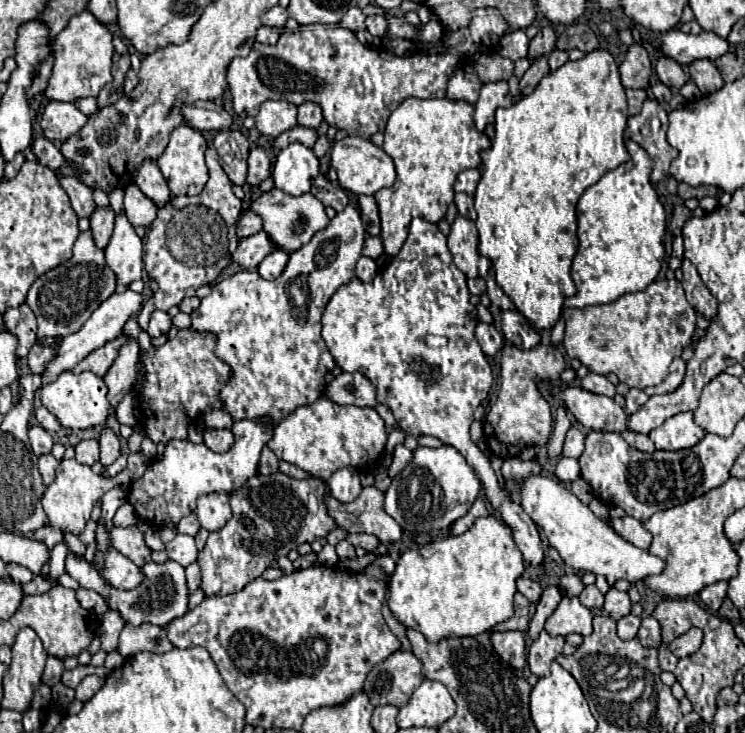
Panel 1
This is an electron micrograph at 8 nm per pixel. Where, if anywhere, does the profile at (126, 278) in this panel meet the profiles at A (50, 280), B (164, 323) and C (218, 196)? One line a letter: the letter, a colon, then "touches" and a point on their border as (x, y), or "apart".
A: touches (109, 266)
B: apart
C: touches (142, 257)

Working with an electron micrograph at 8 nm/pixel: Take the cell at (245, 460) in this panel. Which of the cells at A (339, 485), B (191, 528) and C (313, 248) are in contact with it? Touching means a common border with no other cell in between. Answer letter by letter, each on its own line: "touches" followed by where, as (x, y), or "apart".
A: apart
B: touches (183, 517)
C: touches (258, 417)

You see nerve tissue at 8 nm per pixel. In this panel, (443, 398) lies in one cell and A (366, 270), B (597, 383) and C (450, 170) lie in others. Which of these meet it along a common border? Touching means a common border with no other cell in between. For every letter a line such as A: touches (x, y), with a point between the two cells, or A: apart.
A: touches (367, 281)
B: apart
C: touches (408, 230)

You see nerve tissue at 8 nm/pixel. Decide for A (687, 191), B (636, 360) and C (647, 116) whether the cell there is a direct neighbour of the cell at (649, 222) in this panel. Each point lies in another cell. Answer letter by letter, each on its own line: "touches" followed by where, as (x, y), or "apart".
A: apart
B: touches (613, 301)
C: touches (646, 153)

